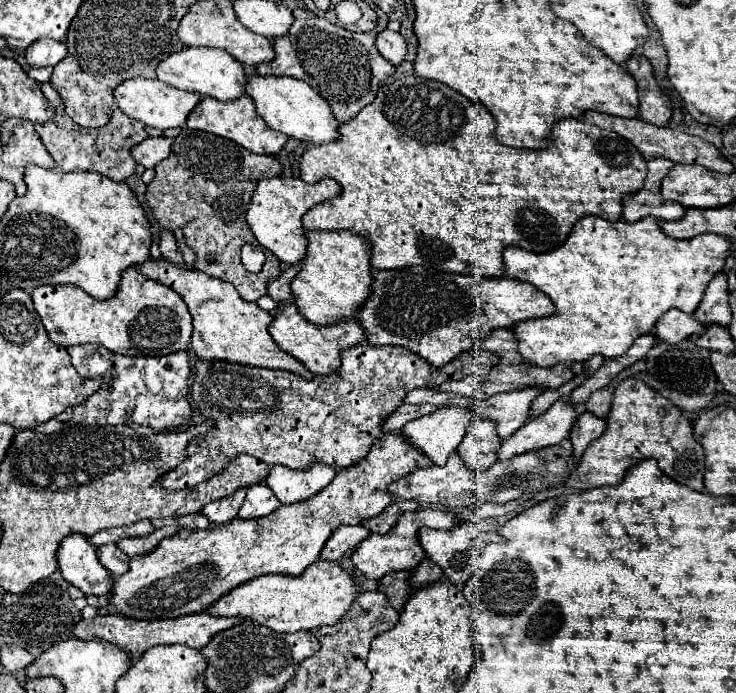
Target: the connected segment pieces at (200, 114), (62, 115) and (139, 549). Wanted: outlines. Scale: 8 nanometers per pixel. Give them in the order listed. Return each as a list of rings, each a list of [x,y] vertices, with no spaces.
[[[242,96],[242,98],[230,100],[230,102],[220,102],[216,98],[204,98],[204,102],[200,102],[200,106],[196,106],[196,110],[192,110],[192,118],[188,118],[188,128],[212,132],[216,136],[228,138],[228,140],[244,146],[246,150],[250,150],[254,154],[268,154],[268,156],[278,154],[288,140],[286,134],[268,128],[268,124],[258,116],[256,106],[250,96]]]
[[[50,82],[42,84],[42,92],[44,92],[46,100],[54,106],[56,114],[50,122],[36,124],[36,132],[40,134],[42,144],[46,146],[50,156],[56,160],[56,164],[64,172],[88,170],[88,172],[98,172],[102,176],[108,176],[112,180],[126,180],[128,176],[134,174],[136,160],[132,158],[130,150],[148,138],[148,132],[140,120],[126,116],[122,110],[116,110],[116,112],[112,112],[112,118],[106,126],[102,126],[100,130],[86,130],[80,126],[72,126],[76,122],[66,114],[66,110],[64,110],[66,104],[60,98],[60,94],[52,88]]]
[[[160,528],[156,532],[152,532],[150,536],[144,536],[144,538],[122,538],[116,546],[126,554],[126,556],[144,556],[148,552],[152,552],[166,536],[172,536],[174,532],[178,530],[172,530],[172,528]]]

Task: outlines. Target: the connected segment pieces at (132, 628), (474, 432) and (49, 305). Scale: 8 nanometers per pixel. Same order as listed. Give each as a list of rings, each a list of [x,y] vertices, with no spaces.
[[[208,612],[204,614],[188,614],[188,618],[174,618],[174,620],[132,620],[132,618],[120,618],[116,614],[104,614],[96,616],[92,620],[82,620],[74,628],[74,636],[80,640],[106,640],[112,642],[120,648],[126,648],[132,656],[132,660],[138,660],[148,648],[158,646],[158,644],[186,644],[190,648],[204,648],[212,636],[216,636],[222,630],[228,630],[236,624],[242,624],[244,618],[222,618],[222,616],[212,616]]]
[[[472,420],[458,446],[458,454],[468,470],[480,474],[496,462],[496,450],[500,444],[502,442],[496,438],[496,430],[492,430],[492,422]]]
[[[132,268],[132,276],[124,276],[120,282],[120,290],[110,300],[96,300],[88,296],[84,290],[76,286],[42,286],[36,290],[34,308],[50,336],[52,342],[60,346],[74,346],[74,344],[100,344],[108,350],[124,356],[166,356],[178,350],[186,350],[192,334],[192,316],[184,306],[184,300],[170,290],[168,286],[142,276],[136,268]]]

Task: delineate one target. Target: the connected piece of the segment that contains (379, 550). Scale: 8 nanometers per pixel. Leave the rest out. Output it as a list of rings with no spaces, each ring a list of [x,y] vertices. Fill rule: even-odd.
[[[424,508],[424,510],[414,510],[414,512],[406,512],[400,516],[400,520],[396,522],[396,526],[380,536],[380,534],[370,534],[354,552],[352,552],[352,564],[356,570],[360,570],[364,576],[368,578],[382,578],[390,572],[398,572],[398,570],[414,570],[424,558],[426,552],[422,550],[420,542],[418,542],[418,530],[428,526],[428,528],[452,528],[458,522],[462,522],[458,516],[444,512],[444,510],[432,510],[432,508]]]

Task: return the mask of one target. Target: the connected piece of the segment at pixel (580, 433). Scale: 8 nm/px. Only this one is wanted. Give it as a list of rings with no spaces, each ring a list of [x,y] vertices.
[[[582,412],[582,414],[578,416],[576,426],[574,426],[572,432],[570,432],[570,440],[572,440],[572,444],[574,444],[574,456],[572,456],[574,460],[578,460],[578,458],[584,454],[586,446],[588,446],[592,440],[596,440],[600,434],[604,434],[604,426],[606,426],[606,422],[604,422],[602,418],[596,418],[594,414]]]

